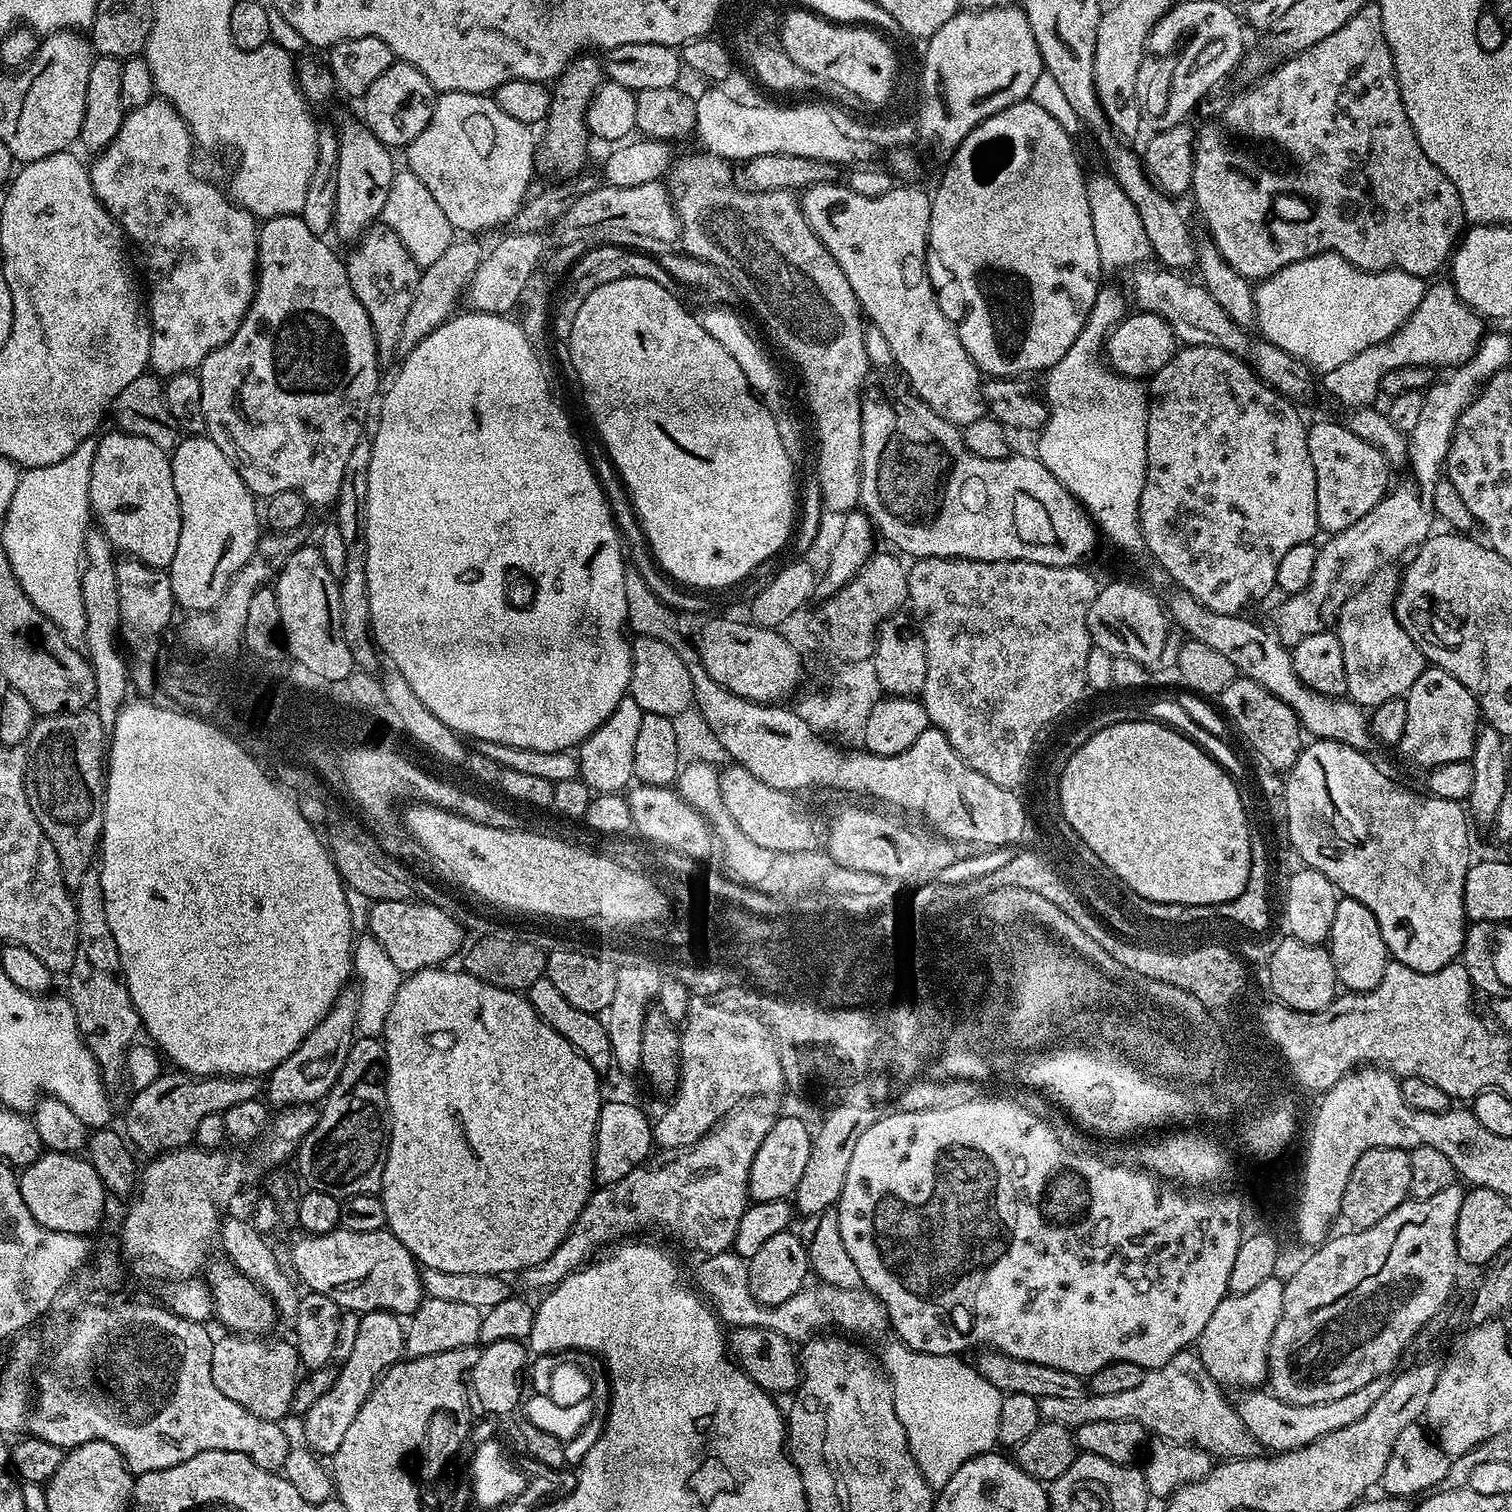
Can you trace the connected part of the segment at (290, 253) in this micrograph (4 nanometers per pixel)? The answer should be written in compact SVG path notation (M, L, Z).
M299 214L295 216L270 216L259 225L256 245L258 254L258 279L256 293L252 304L248 308L246 318L242 326L218 350L214 350L207 356L198 369L198 375L202 382L202 414L204 415L204 427L207 435L226 454L226 458L238 470L242 482L252 491L257 498L267 498L283 492L297 492L313 509L328 508L335 505L340 493L342 474L346 474L346 462L350 459L350 450L362 442L360 436L364 432L364 423L368 420L368 407L372 399L381 391L380 367L382 361L376 353L376 335L370 324L370 318L358 302L354 290L350 286L347 263L334 249L328 245L329 241L323 236L314 234L306 227L306 222Z

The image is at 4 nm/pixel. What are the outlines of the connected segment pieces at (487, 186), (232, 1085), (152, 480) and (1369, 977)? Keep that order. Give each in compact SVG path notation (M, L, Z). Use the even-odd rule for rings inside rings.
M442 92L436 97L432 120L406 145L408 152L407 171L416 175L418 182L426 185L426 190L434 194L434 202L442 206L446 218L450 218L453 229L460 234L476 234L499 224L511 225L516 215L524 207L529 195L536 166L537 137L532 137L533 129L527 124L510 118L506 110L496 105L491 95L478 92Z
M179 1070L165 1071L150 1086L139 1089L136 1097L127 1101L124 1112L123 1135L137 1153L173 1152L176 1148L189 1147L195 1141L202 1118L209 1114L222 1114L230 1106L257 1099L262 1084L254 1076L189 1076Z
M111 430L104 437L101 435L96 443L94 466L90 470L88 502L91 515L98 523L99 531L113 546L117 553L138 560L152 568L168 569L174 562L174 550L178 550L178 534L182 530L180 503L174 490L172 462L165 449L154 446L141 436L132 432Z
M1344 896L1337 899L1334 910L1334 922L1330 926L1330 934L1326 941L1326 947L1332 955L1332 965L1336 971L1337 981L1344 984L1349 993L1369 992L1382 982L1382 974L1390 963L1388 947L1382 942L1382 932L1374 914L1362 906L1354 898Z

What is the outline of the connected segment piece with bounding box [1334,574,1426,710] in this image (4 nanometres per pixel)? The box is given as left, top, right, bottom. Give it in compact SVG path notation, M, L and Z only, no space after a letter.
M1377 574L1355 592L1336 617L1334 631L1342 642L1342 662L1346 670L1347 699L1365 710L1377 708L1390 698L1404 696L1424 673L1426 661L1412 640L1388 640L1390 624L1390 588L1384 574Z

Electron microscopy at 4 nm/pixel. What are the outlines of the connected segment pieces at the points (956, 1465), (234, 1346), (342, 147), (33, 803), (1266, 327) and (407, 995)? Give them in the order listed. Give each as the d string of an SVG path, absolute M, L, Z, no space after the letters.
M891 1343L884 1348L882 1363L892 1381L898 1422L906 1430L908 1449L918 1470L933 1490L942 1489L964 1463L997 1447L1002 1393L959 1355L926 1354Z
M224 1334L212 1345L210 1358L210 1374L214 1378L214 1386L226 1394L226 1398L234 1398L238 1406L250 1410L250 1414L258 1414L263 1420L283 1421L284 1415L292 1412L292 1399L296 1393L296 1384L302 1377L300 1356L296 1353L295 1343L273 1338L257 1338L254 1336L241 1336L239 1334Z
M359 119L348 120L338 128L338 166L336 167L336 218L335 235L356 242L381 219L386 198L392 189L392 156L388 145L383 144L368 125Z
M95 711L60 712L57 716L37 719L26 741L28 765L24 775L26 794L30 798L30 810L38 818L38 826L50 838L54 854L58 854L60 869L69 889L74 890L82 882L82 874L93 867L104 834L104 785L106 783L106 730Z
M1323 252L1294 262L1255 285L1256 324L1263 339L1269 340L1297 360L1303 360L1309 369L1323 374L1342 366L1342 362L1354 358L1354 354L1381 344L1394 335L1412 317L1418 302L1422 302L1425 287L1425 281L1421 277L1406 274L1400 268L1388 268L1384 272L1364 272L1346 262L1346 258L1342 258L1337 252Z
M448 966L424 968L403 977L386 1014L382 1039L386 1050L384 1089L388 1095L392 1137L388 1140L388 1157L378 1195L386 1206L387 1231L394 1233L402 1246L410 1250L417 1264L447 1270L449 1274L520 1274L525 1268L546 1262L546 1258L558 1250L562 1238L566 1238L570 1226L574 1226L594 1191L592 1155L596 1149L596 1123L602 1103L601 1077L594 1066L590 1066L590 1062L586 1062L558 1030L546 1026L534 1006L530 1006L527 995L484 984L463 970L451 972Z

